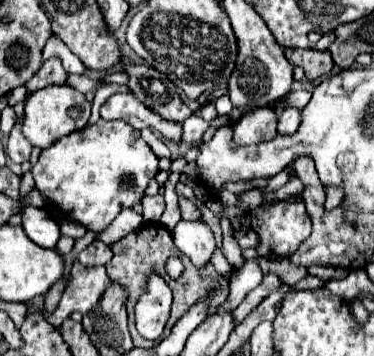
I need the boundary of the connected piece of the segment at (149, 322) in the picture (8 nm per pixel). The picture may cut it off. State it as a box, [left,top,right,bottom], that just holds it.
[135,275,171,339]

